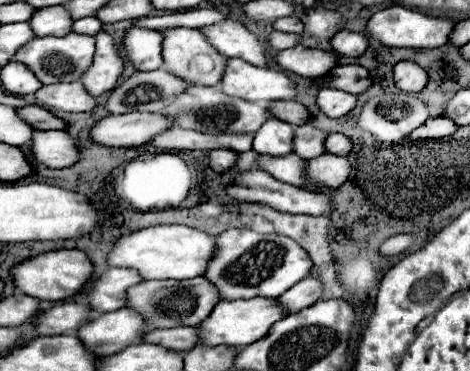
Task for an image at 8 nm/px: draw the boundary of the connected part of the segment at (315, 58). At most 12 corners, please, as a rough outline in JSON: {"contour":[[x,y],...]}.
{"contour":[[305,46],[277,52],[287,72],[311,80],[329,74],[333,52]]}

